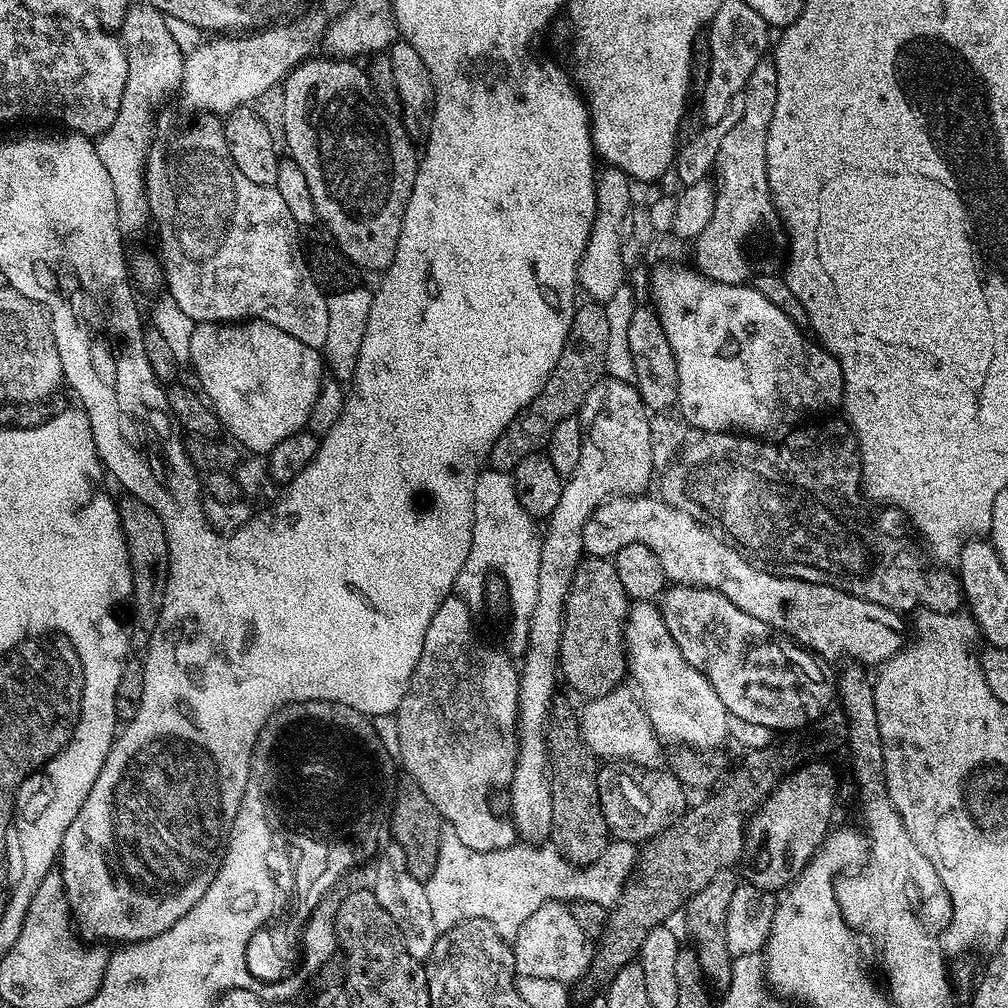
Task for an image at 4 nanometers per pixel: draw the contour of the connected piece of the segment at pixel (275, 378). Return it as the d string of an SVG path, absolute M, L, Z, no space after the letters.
M263 320L197 323L190 338L190 358L191 367L196 367L196 376L200 379L199 387L212 405L223 431L227 435L229 432L233 436L229 437L241 449L249 448L247 451L252 454L267 454L282 442L282 438L305 431L320 387L326 379L326 364L317 349L298 342L298 338L286 334L286 330L278 330L278 326L270 326Z

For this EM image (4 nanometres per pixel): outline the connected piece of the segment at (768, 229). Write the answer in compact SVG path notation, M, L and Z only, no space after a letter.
M760 59L742 95L746 102L746 107L742 109L742 122L738 122L738 126L734 126L734 130L730 130L726 134L716 155L714 212L706 230L702 230L702 234L696 237L694 247L700 252L712 252L710 276L716 283L744 286L753 277L759 276L761 273L771 273L778 269L776 267L779 264L781 267L782 257L785 255L790 241L784 221L780 219L780 209L776 207L776 201L772 199L768 167L766 166L766 138L770 134L770 122L774 122L774 106L778 106L778 70L771 59Z

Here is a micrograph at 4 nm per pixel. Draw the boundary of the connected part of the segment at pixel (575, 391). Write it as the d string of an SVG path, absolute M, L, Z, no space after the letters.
M581 303L576 309L572 319L572 329L568 332L568 341L564 344L564 352L558 358L558 362L546 382L546 386L516 415L514 422L510 422L510 426L506 426L506 430L498 438L498 442L494 442L494 446L488 455L488 464L491 471L512 473L518 466L518 462L522 462L522 458L530 458L530 454L536 452L536 444L540 444L547 449L548 439L554 430L554 426L558 426L558 422L562 422L566 418L576 416L579 413L582 402L586 402L586 394L590 394L592 387L605 375L606 345L610 338L610 322L606 322L603 303L587 303Z

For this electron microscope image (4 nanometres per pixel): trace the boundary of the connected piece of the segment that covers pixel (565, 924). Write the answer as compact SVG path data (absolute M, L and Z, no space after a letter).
M546 902L534 914L528 916L526 922L519 928L518 934L512 940L513 952L515 954L515 966L521 977L546 978L548 981L572 984L573 981L582 977L591 969L593 943L586 936L585 932L574 916L570 914L565 903Z

